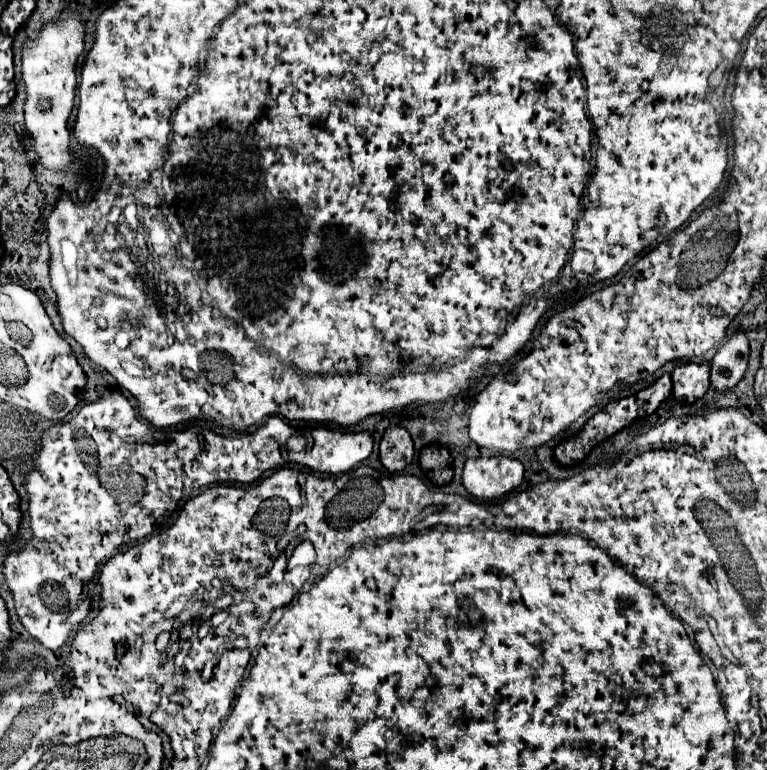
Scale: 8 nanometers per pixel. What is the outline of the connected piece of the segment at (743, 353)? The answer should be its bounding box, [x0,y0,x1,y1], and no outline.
[712,330,748,392]

